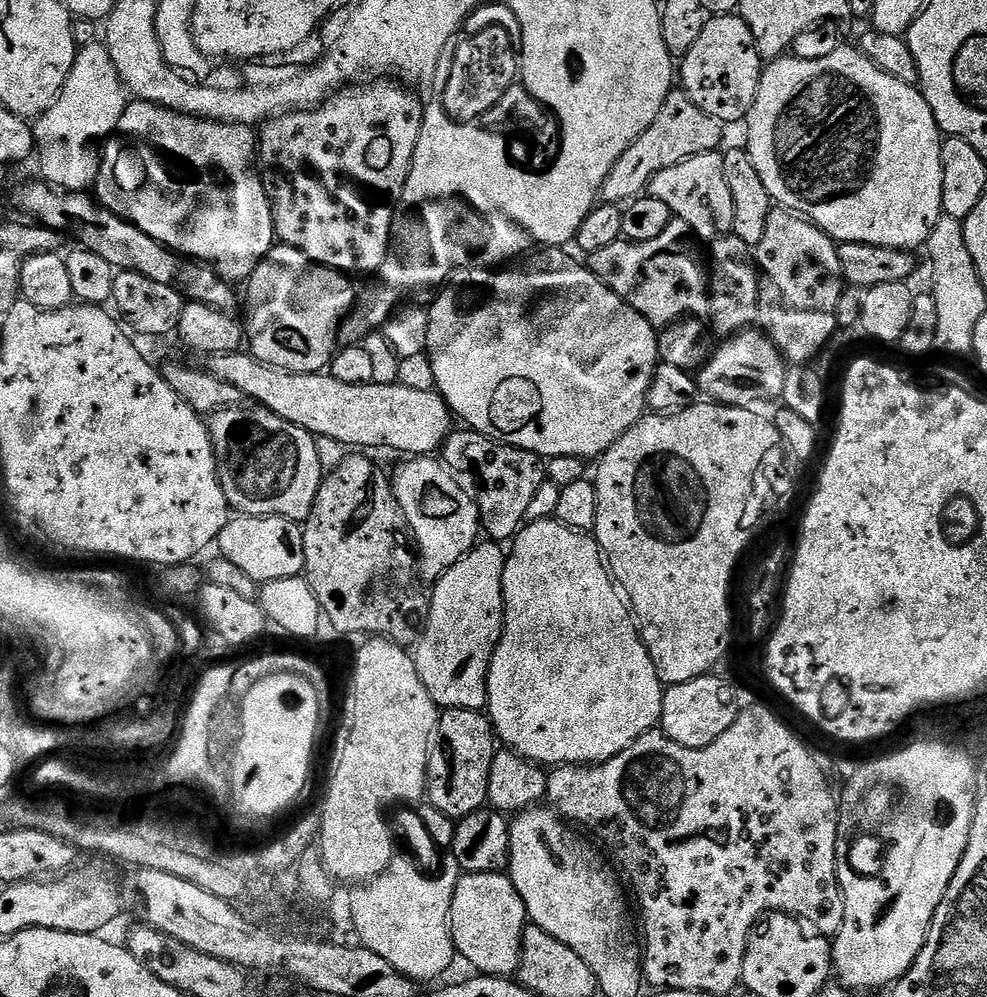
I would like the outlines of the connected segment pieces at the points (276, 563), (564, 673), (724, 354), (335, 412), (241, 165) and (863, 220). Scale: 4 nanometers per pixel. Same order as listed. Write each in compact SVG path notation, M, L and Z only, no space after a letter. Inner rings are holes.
M236 514L220 531L218 552L234 562L234 566L239 566L245 574L250 574L257 585L268 584L276 579L290 579L300 576L304 570L304 529L297 521L281 516Z
M555 518L533 520L525 523L516 533L506 552L504 561L504 629L502 638L492 655L492 663L488 666L488 707L486 715L492 722L495 735L501 745L507 746L519 756L525 756L533 764L541 766L559 766L562 764L578 764L591 766L601 764L626 750L642 734L653 731L660 723L662 714L662 698L665 685L660 683L658 670L640 641L636 630L635 619L626 603L625 597L618 591L618 585L612 579L611 572L600 551L600 543L595 535L586 532L575 532Z
M745 330L736 333L735 336L727 337L724 344L713 351L710 359L704 363L703 368L698 373L698 383L701 393L705 397L722 404L735 404L737 408L752 408L760 406L763 400L772 400L783 397L784 377L786 375L786 361L780 355L779 350L774 347L772 341L760 330Z
M247 351L227 352L207 357L207 371L230 386L238 386L238 390L253 405L269 408L278 418L286 418L286 422L294 422L302 430L313 436L325 436L342 442L352 450L368 450L364 448L389 448L392 452L408 452L412 458L428 458L439 453L444 447L448 435L454 431L454 417L439 392L410 390L410 386L401 384L367 384L366 386L346 386L346 382L338 382L331 374L318 372L282 372L279 368L271 368L261 360L255 360Z
M133 99L122 114L114 135L102 149L100 173L94 185L94 196L104 207L109 208L122 219L130 221L134 226L138 226L138 230L150 234L150 238L154 238L162 246L180 253L181 256L187 256L190 260L198 260L201 264L209 265L222 279L229 282L237 282L236 280L247 282L257 266L264 261L268 251L277 243L270 202L264 189L264 183L260 180L258 136L246 124L229 124L222 120L208 120L187 112L175 112L169 108L163 108L161 104Z
M856 46L836 48L813 60L791 56L773 60L761 71L758 94L746 117L746 151L773 201L811 220L840 244L923 249L944 207L942 133L919 87L886 74Z

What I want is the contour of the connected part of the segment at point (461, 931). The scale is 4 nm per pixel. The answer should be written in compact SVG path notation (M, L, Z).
M504 872L461 875L448 921L452 923L452 941L459 959L473 964L477 973L501 978L512 978L519 973L522 938L530 921L511 876Z

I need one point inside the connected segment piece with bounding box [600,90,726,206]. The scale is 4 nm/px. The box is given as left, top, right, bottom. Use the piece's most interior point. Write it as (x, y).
(682, 130)

